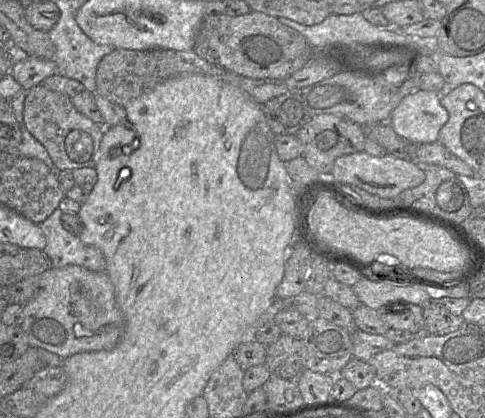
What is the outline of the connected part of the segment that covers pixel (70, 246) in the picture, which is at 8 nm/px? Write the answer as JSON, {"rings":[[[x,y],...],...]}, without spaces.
{"rings":[[[56,210],[38,224],[46,237],[43,251],[52,262],[53,268],[78,265],[94,272],[105,272],[106,259],[100,249],[82,243],[80,238],[65,230],[61,224],[63,212]]]}

